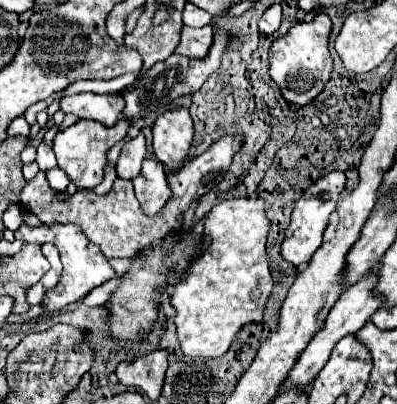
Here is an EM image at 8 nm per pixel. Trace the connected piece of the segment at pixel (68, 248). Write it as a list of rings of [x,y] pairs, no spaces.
[[[42,224],[39,227],[22,225],[16,231],[16,239],[24,241],[24,243],[36,243],[38,245],[51,242],[57,247],[60,253],[60,259],[62,259],[62,265],[64,265],[62,277],[60,277],[58,285],[54,289],[48,289],[46,295],[44,295],[44,307],[50,313],[62,311],[66,305],[84,299],[92,289],[96,289],[96,287],[100,287],[106,281],[110,281],[110,279],[116,277],[116,271],[112,269],[112,265],[108,263],[108,259],[102,255],[100,247],[96,243],[92,243],[88,237],[84,237],[82,231],[80,231],[80,227],[76,227],[76,224]]]

